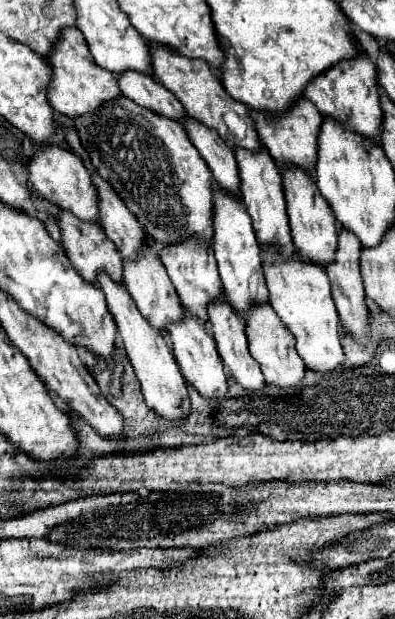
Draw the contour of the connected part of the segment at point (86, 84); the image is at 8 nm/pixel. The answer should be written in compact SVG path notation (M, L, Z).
M78 28L64 30L62 40L56 44L54 54L48 58L48 62L54 70L52 84L50 84L50 104L54 106L56 112L64 114L66 118L78 118L78 116L96 112L100 108L106 108L108 104L114 104L114 100L122 96L118 78L108 70L94 66L94 58L90 58L86 38Z

